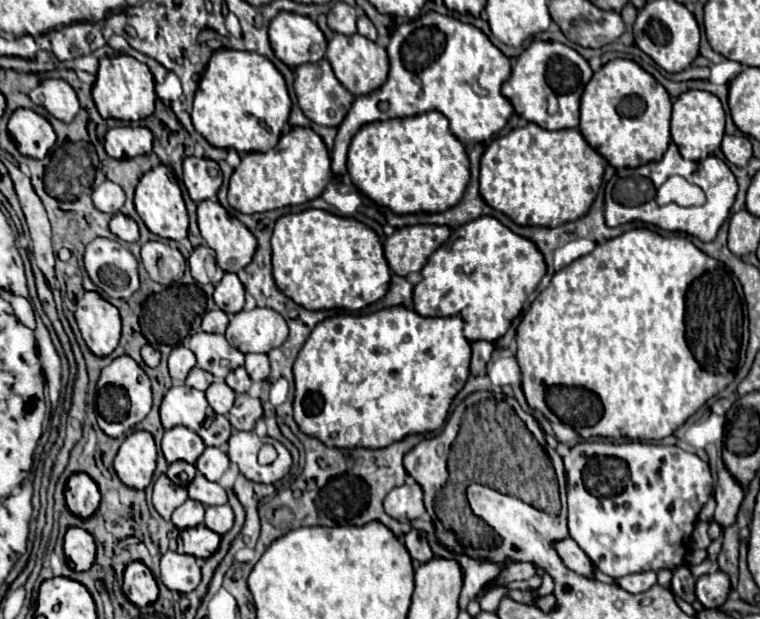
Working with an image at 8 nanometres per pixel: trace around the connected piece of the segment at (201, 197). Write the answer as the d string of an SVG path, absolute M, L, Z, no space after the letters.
M189 157L183 161L183 183L195 203L213 199L221 187L221 169L211 159Z

